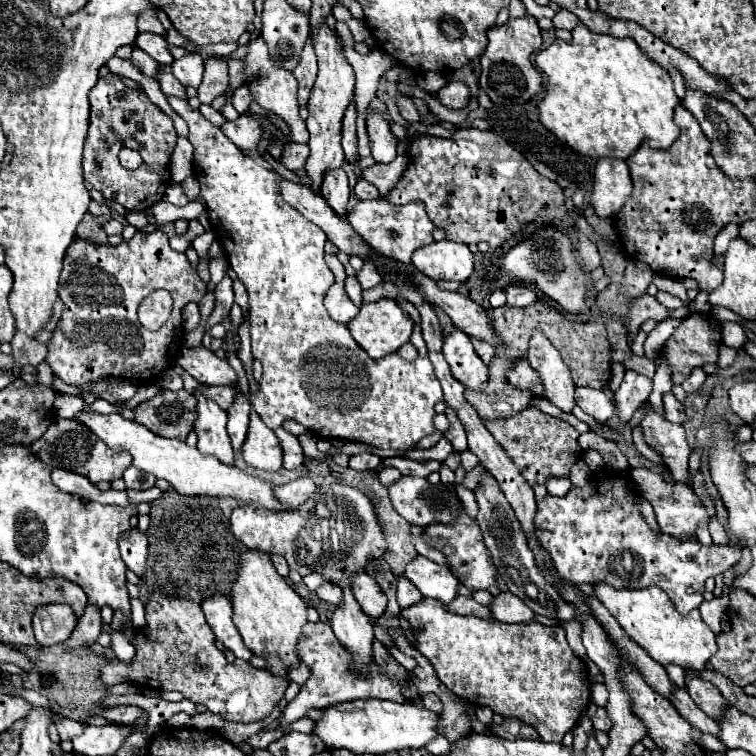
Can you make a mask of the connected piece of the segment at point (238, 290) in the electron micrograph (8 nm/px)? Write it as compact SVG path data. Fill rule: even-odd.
M234 280L234 284L232 284L232 290L234 290L236 304L238 304L242 310L246 310L246 308L248 308L248 292L246 292L244 284L242 284L240 280Z

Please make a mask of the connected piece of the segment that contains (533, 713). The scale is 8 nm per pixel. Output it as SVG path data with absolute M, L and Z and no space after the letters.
M424 598L418 606L402 610L402 614L410 622L420 654L430 660L442 684L460 698L466 698L472 706L488 706L494 714L518 718L536 728L544 742L562 742L564 734L570 732L584 714L590 702L590 676L586 664L574 656L568 646L562 626L544 626L536 620L528 624L504 624L476 616L458 616L444 610L444 606L432 598Z

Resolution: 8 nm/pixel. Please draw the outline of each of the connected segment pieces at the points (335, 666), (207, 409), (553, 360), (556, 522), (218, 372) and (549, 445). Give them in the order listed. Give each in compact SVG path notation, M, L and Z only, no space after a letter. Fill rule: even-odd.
M308 622L302 628L302 634L300 634L298 646L296 646L296 654L298 654L300 662L304 662L310 668L312 676L300 686L298 696L286 706L280 726L306 716L306 712L310 708L328 708L332 704L358 700L358 698L384 698L384 700L392 700L392 702L408 702L402 696L400 684L394 684L394 680L386 674L386 670L382 670L376 662L372 662L372 666L368 666L368 670L364 670L364 674L354 670L350 666L350 662L352 662L350 652L338 642L332 628L324 622L316 622L316 624Z
M196 394L198 398L198 418L194 422L194 432L198 434L198 450L206 456L218 458L222 464L234 466L234 452L230 446L230 438L226 432L226 412Z
M542 330L532 332L526 358L530 366L540 374L546 398L562 412L572 412L576 386L572 382L568 366L560 358L560 352L550 344Z
M600 470L592 472L586 486L572 486L562 498L548 494L538 502L534 516L538 542L548 550L556 572L576 586L600 580L614 588L646 588L656 584L670 596L680 614L688 614L702 604L706 578L732 568L740 560L742 546L740 542L702 546L696 536L680 542L680 538L670 534L654 534L636 508L638 494L628 480L628 472Z
M204 346L180 348L176 362L198 382L208 386L228 386L236 382L236 372L230 368L228 360L220 360L214 352Z
M526 408L516 416L498 422L484 422L490 434L500 442L506 454L514 460L522 476L530 484L544 484L550 476L568 476L570 468L582 456L582 448L578 446L578 432L568 422L542 414L538 408Z

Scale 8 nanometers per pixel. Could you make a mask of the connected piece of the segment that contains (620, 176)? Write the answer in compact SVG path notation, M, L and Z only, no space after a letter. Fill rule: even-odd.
M602 158L594 172L594 190L590 204L598 216L614 218L628 196L632 194L632 180L624 160Z

